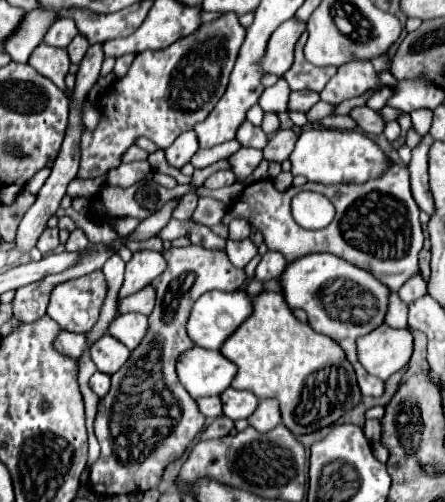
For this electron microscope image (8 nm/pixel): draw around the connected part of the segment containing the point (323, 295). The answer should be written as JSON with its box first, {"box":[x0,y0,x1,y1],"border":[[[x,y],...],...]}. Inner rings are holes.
{"box":[281,253,389,397],"border":[[[313,253],[289,263],[281,277],[281,285],[283,285],[287,305],[291,309],[295,307],[303,309],[307,313],[307,323],[317,333],[329,335],[343,347],[347,359],[355,367],[357,381],[363,395],[369,395],[369,397],[383,395],[385,383],[381,379],[371,377],[363,369],[363,365],[357,359],[355,343],[359,337],[371,333],[375,327],[385,323],[387,303],[389,303],[387,287],[383,287],[383,283],[379,283],[379,279],[375,279],[369,271],[363,271],[347,263],[345,259],[339,259],[327,253]]]}

